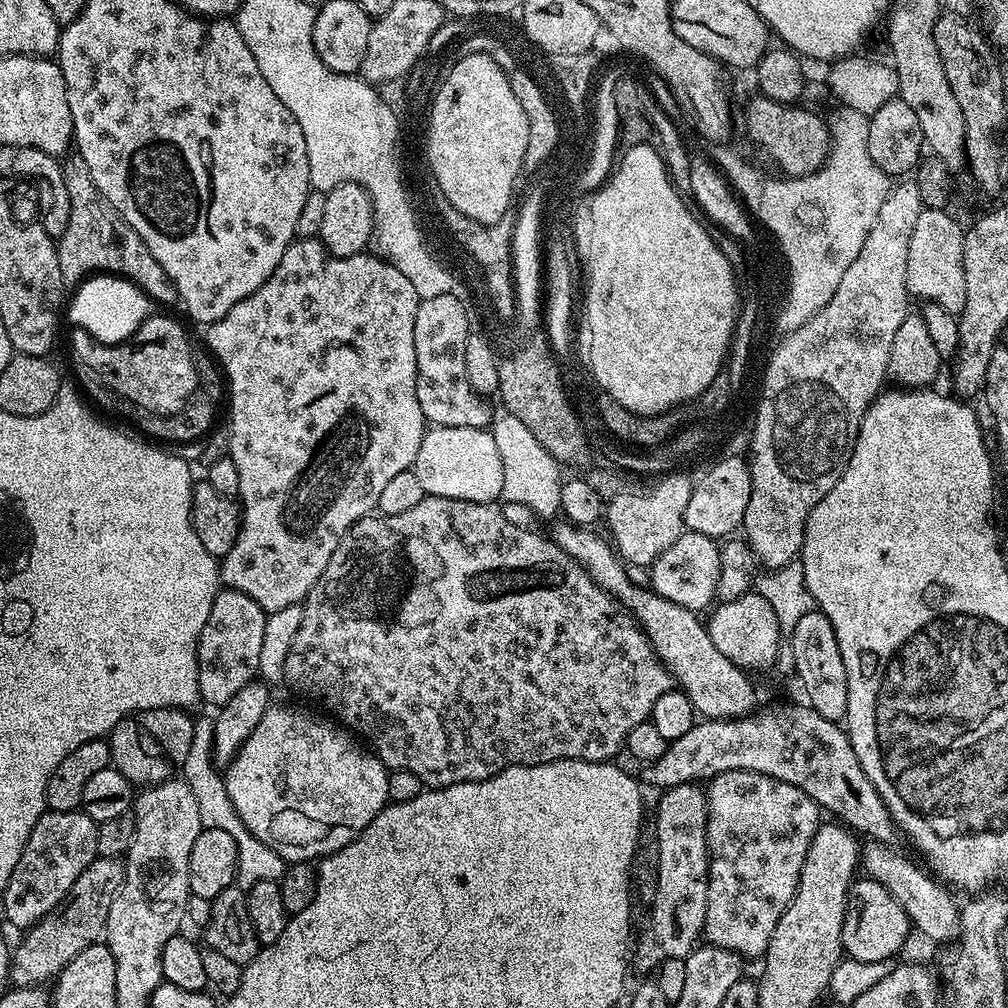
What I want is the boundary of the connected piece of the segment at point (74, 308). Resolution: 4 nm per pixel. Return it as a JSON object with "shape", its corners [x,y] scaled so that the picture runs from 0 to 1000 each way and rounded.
{"shape":[[[96,272],[79,280],[74,294],[68,299],[65,313],[72,324],[85,327],[102,341],[119,341],[139,325],[140,316],[152,311],[153,302],[147,295],[141,295],[138,286],[131,279],[110,272]]]}

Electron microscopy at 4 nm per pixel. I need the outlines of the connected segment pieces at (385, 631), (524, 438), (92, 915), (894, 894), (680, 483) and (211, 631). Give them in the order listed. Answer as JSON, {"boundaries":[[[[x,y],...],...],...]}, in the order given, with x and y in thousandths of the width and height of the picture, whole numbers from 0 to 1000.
{"boundaries":[[[[422,491],[421,496],[415,498],[415,502],[411,502],[411,506],[403,506],[399,510],[387,510],[386,512],[366,510],[359,513],[339,534],[335,546],[331,546],[331,550],[327,550],[327,558],[323,558],[323,565],[319,565],[319,573],[315,573],[315,577],[312,577],[312,581],[306,587],[306,592],[300,597],[300,621],[296,621],[296,629],[292,629],[292,637],[288,637],[288,649],[284,649],[281,674],[283,680],[287,679],[296,689],[303,690],[306,694],[314,694],[315,697],[322,698],[326,702],[326,704],[324,703],[326,707],[333,706],[329,707],[332,713],[340,721],[352,724],[356,733],[376,750],[382,762],[386,764],[407,764],[407,768],[415,768],[415,772],[419,772],[422,783],[441,782],[451,778],[481,774],[498,764],[502,764],[508,758],[545,758],[551,754],[592,753],[593,747],[591,745],[595,742],[595,734],[602,732],[603,722],[619,724],[624,721],[623,693],[630,688],[631,683],[637,689],[643,690],[642,692],[650,692],[658,687],[668,686],[669,683],[666,667],[655,658],[650,643],[643,636],[643,630],[640,629],[639,624],[632,620],[630,611],[616,603],[614,595],[608,593],[604,587],[593,582],[585,573],[583,564],[561,550],[552,541],[551,536],[543,531],[540,531],[541,533],[535,532],[534,529],[527,528],[524,524],[515,524],[510,517],[503,516],[492,503],[491,499],[475,500],[470,497]]],[[[503,411],[493,412],[486,422],[490,439],[494,442],[498,454],[499,479],[497,493],[508,500],[517,500],[536,512],[553,511],[556,508],[556,481],[558,479],[557,461],[552,459],[547,450],[526,431],[526,426],[514,415]]],[[[118,849],[96,851],[77,867],[77,875],[67,885],[65,892],[23,926],[24,934],[15,938],[8,957],[8,970],[15,979],[34,980],[55,973],[64,960],[85,938],[100,936],[107,920],[109,899],[118,887],[123,874],[124,854]]],[[[861,833],[855,841],[855,861],[859,864],[860,872],[879,879],[883,891],[895,899],[901,908],[901,916],[909,921],[921,933],[937,933],[940,935],[949,928],[952,915],[952,901],[936,876],[923,868],[912,856],[904,857],[888,840],[873,837],[869,833]]],[[[659,470],[659,480],[655,484],[631,487],[628,492],[617,492],[612,494],[611,500],[601,504],[601,520],[603,516],[603,524],[607,527],[605,536],[615,555],[624,561],[632,560],[642,564],[658,548],[665,546],[665,542],[669,542],[669,538],[673,538],[681,526],[681,498],[685,498],[688,483],[688,477],[683,477],[679,472]]],[[[219,582],[212,593],[212,601],[208,601],[208,613],[204,613],[204,621],[200,621],[200,629],[196,633],[196,685],[199,695],[204,699],[217,700],[228,696],[240,681],[244,681],[250,675],[255,674],[258,662],[256,652],[260,646],[260,632],[264,626],[266,612],[264,605],[252,597],[244,589],[240,589],[234,583]]]]}

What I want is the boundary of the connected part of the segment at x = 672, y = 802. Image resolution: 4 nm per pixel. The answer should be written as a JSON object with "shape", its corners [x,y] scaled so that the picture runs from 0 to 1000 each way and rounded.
{"shape":[[[693,777],[678,778],[668,782],[658,783],[655,795],[651,798],[651,869],[656,873],[655,881],[649,885],[647,903],[643,915],[629,940],[629,956],[635,962],[645,962],[657,955],[659,952],[678,952],[688,943],[693,932],[697,928],[700,911],[700,887],[702,886],[702,787]]]}

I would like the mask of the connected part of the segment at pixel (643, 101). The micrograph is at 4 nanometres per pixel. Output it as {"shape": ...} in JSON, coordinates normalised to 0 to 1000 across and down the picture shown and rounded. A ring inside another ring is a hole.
{"shape":[[[626,77],[624,81],[618,82],[616,87],[609,93],[609,100],[612,106],[612,117],[614,119],[614,138],[620,139],[620,144],[645,143],[654,150],[655,156],[659,159],[659,165],[663,168],[663,174],[667,177],[667,184],[671,186],[671,190],[678,196],[680,202],[689,203],[690,198],[688,188],[686,188],[686,163],[687,159],[683,151],[679,148],[679,143],[675,140],[675,135],[671,132],[671,127],[667,124],[668,116],[660,111],[651,101],[651,96],[647,94],[644,84],[634,83],[631,77]]]}

